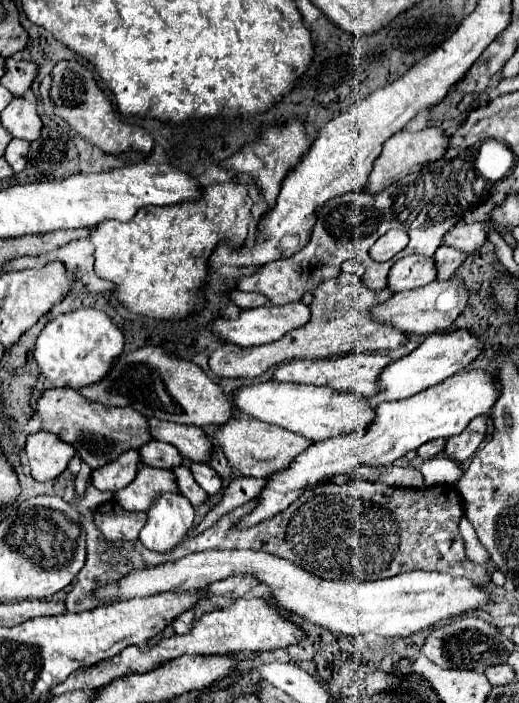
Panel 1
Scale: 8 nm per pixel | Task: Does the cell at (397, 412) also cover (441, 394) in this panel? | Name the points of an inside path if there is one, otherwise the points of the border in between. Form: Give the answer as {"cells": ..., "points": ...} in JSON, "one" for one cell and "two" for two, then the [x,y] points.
{"cells":"one","points":[[436,406]]}

